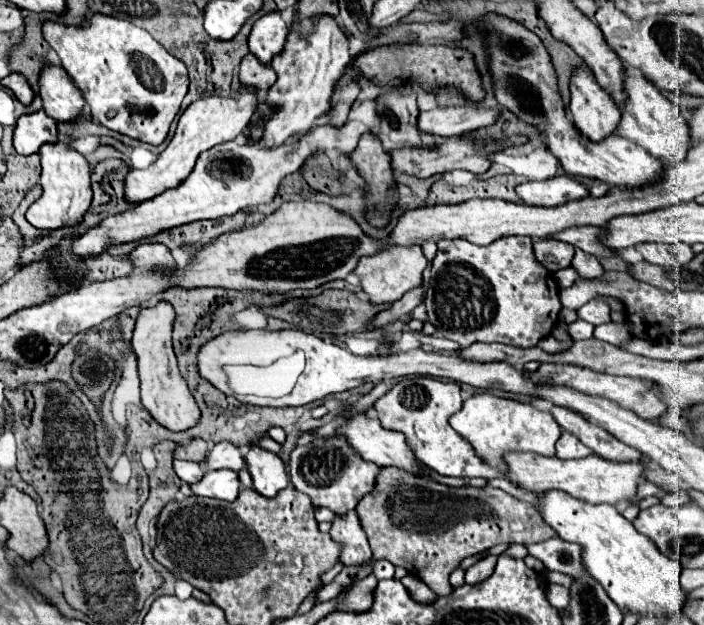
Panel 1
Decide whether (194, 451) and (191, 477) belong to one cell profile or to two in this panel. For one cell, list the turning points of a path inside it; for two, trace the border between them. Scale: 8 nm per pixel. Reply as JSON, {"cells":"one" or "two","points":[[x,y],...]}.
{"cells":"two","points":[[173,458],[186,461],[195,461],[196,463],[202,464]]}

